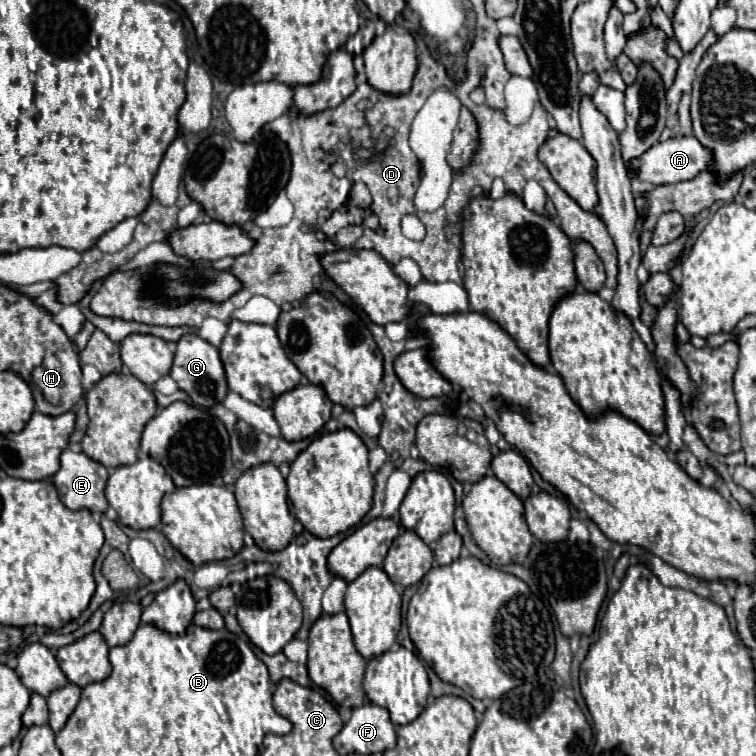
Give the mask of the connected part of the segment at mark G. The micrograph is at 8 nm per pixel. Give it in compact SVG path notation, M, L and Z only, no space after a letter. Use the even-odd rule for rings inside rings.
M189 333L183 335L177 341L177 351L175 351L175 361L169 373L175 383L179 385L179 389L183 389L185 393L189 393L189 397L193 399L193 403L197 407L213 407L217 403L223 401L225 393L227 393L227 381L225 381L225 371L223 371L223 363L219 359L219 349L213 347L211 343L203 341L199 335Z

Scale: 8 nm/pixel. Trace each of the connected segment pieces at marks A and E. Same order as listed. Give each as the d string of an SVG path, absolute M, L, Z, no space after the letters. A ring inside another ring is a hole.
M693 135L675 137L663 143L657 143L645 155L641 155L641 159L635 159L631 165L633 165L633 173L629 175L637 177L639 181L647 181L653 185L669 185L669 183L679 183L679 181L691 181L701 171L707 171L709 167L713 167L713 151L703 147Z
M65 449L61 453L61 467L53 475L53 483L61 495L61 501L69 509L89 509L91 513L103 513L109 507L103 493L107 477L107 467L93 461L83 451L75 453Z

